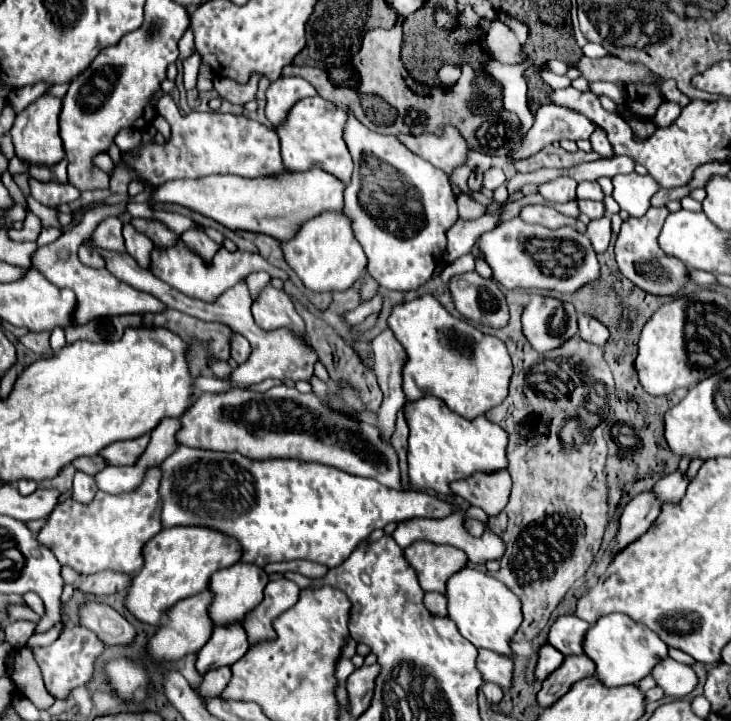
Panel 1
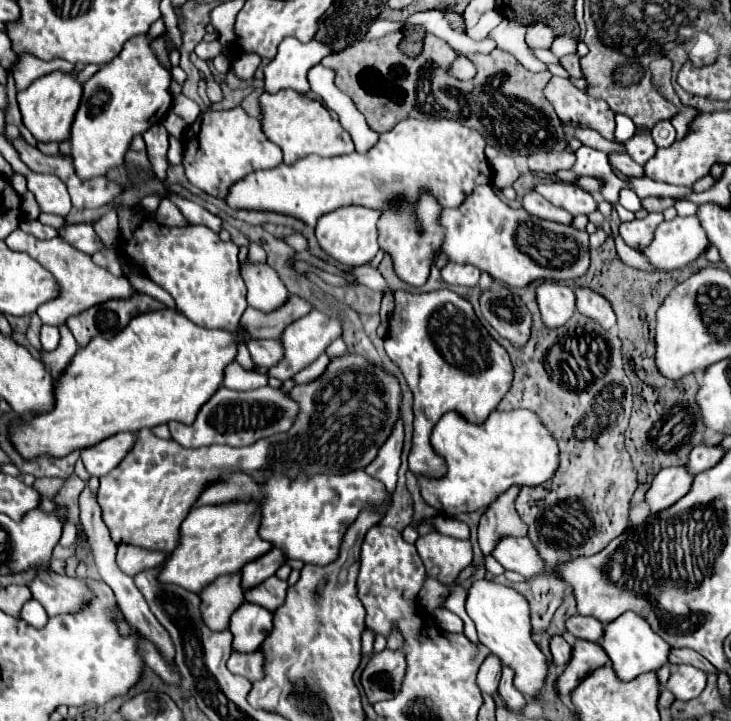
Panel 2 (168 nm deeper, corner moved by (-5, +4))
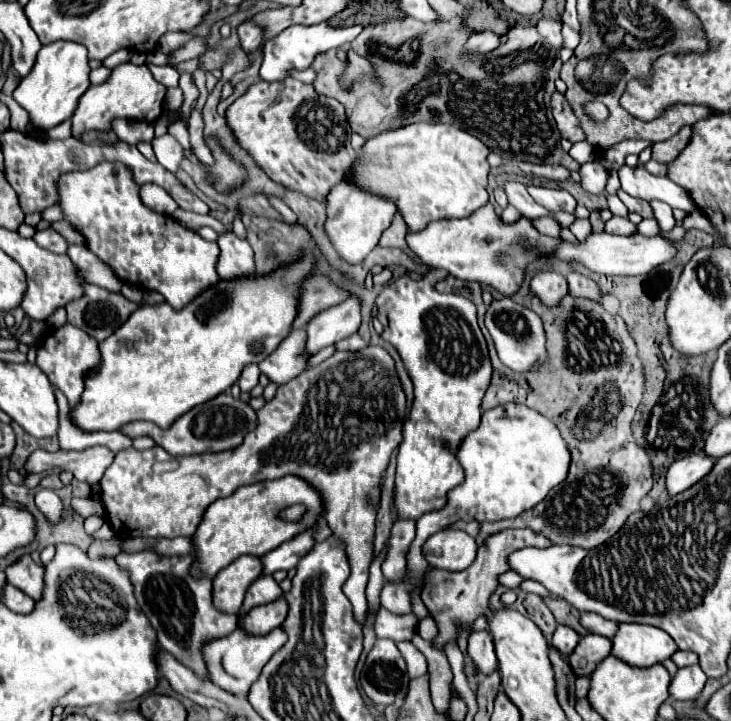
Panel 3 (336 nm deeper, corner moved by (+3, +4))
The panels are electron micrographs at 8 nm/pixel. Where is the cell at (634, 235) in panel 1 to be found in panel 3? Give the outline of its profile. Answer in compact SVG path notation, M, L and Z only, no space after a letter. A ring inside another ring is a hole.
M612 217L606 221L606 233L614 235L634 235L638 231L638 225L632 223L628 217Z

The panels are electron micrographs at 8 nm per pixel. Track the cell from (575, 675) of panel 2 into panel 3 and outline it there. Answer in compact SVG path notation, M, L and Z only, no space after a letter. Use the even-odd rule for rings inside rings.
M592 633L582 637L578 641L576 649L568 657L568 663L574 671L574 675L588 677L596 669L596 665L610 655L610 649L612 649L610 639L604 639L600 635L592 635Z

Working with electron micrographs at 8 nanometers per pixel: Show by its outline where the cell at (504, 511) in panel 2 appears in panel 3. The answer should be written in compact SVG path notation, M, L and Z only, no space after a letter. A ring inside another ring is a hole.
M504 529L484 541L484 545L478 547L478 555L474 563L458 573L450 571L440 571L440 569L430 569L424 587L422 587L422 601L432 613L432 617L438 623L438 637L434 639L434 645L442 649L446 641L456 639L456 623L472 623L476 617L482 613L488 613L488 597L498 585L498 575L508 571L508 555L520 547L548 547L548 539L542 535L536 535L532 529Z

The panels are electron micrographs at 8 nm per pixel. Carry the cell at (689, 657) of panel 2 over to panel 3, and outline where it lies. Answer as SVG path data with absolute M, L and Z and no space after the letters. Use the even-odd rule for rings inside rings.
M676 651L672 655L672 661L676 663L676 667L684 667L684 665L698 665L698 655L692 651Z

